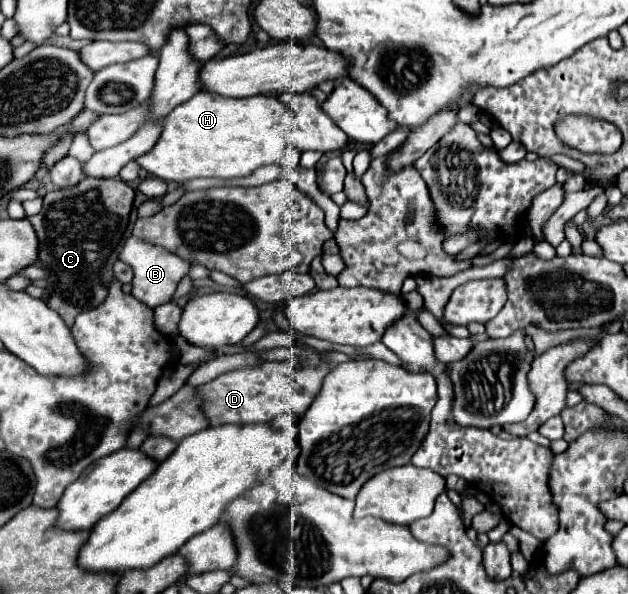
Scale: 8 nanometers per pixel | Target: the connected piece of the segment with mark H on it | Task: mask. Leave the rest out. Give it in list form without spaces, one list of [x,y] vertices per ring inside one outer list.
[[[197,92],[179,104],[165,120],[159,142],[151,152],[139,156],[141,168],[165,182],[187,182],[201,176],[239,178],[253,170],[275,164],[285,146],[285,134],[293,126],[293,112],[279,96],[261,94],[251,98],[223,98],[211,92]]]

